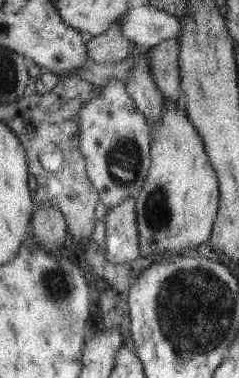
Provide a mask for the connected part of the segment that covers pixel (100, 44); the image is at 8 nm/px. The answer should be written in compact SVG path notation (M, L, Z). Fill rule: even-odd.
M115 20L114 28L110 28L108 33L101 33L90 39L88 48L88 59L93 62L103 62L105 64L116 64L127 59L131 51L136 49L136 44L131 43L118 31L119 20Z

